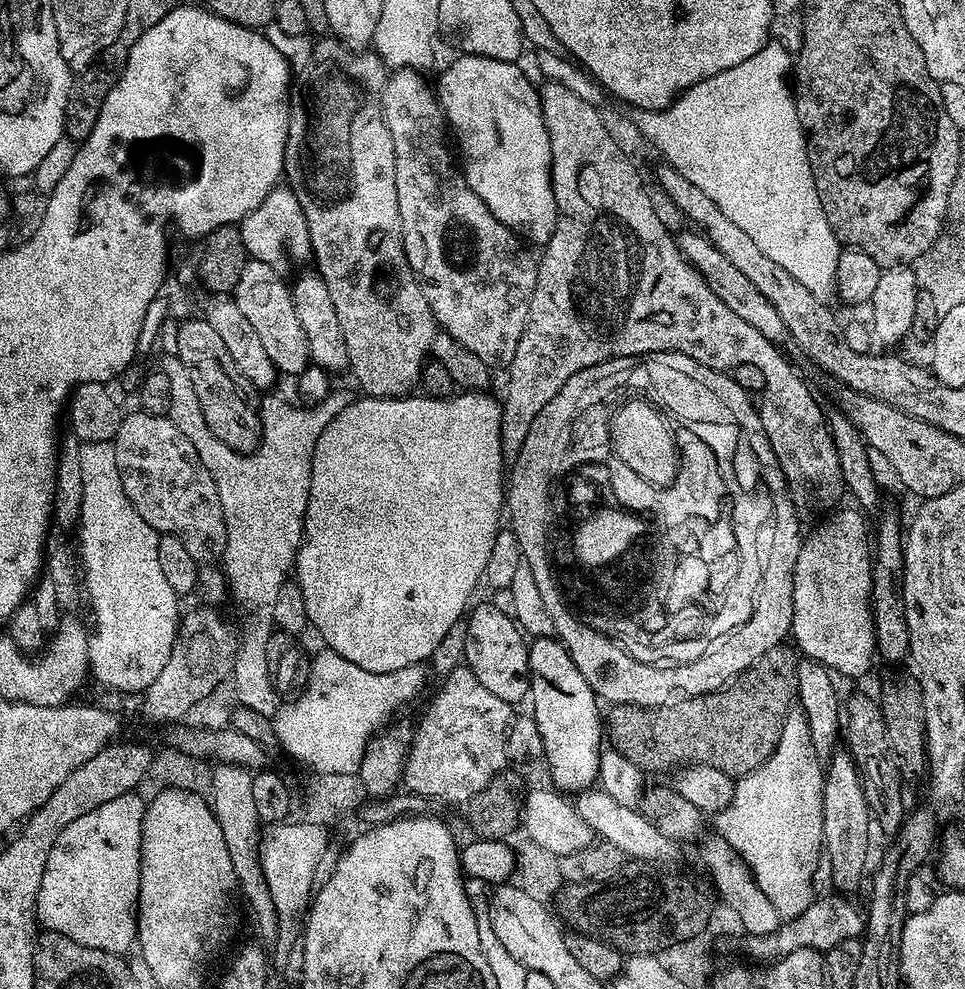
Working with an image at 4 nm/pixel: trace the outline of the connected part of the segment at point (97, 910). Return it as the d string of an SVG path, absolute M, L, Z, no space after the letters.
M140 794L114 798L114 802L106 802L98 806L98 810L90 810L90 814L82 814L82 818L70 822L70 826L62 830L62 834L50 850L50 858L46 862L40 887L40 897L36 903L37 921L47 931L66 934L74 938L74 942L82 942L91 948L117 954L127 953L127 948L137 943L136 903L140 889L142 822L145 807L145 797L140 797Z

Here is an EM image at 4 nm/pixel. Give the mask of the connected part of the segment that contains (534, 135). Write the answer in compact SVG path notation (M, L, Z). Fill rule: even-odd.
M460 54L457 57L457 60L441 74L440 81L435 81L434 91L436 101L439 102L440 109L444 111L447 127L451 131L452 128L456 131L456 140L460 143L460 152L464 155L464 164L462 163L464 180L470 186L470 190L474 190L474 194L478 194L478 198L482 198L482 202L486 202L486 210L490 210L490 214L494 214L494 218L498 218L498 222L502 222L502 226L506 226L525 241L531 242L533 240L537 246L543 246L548 243L548 239L552 237L556 229L556 199L552 189L550 138L546 130L546 122L542 118L542 106L540 105L540 93L537 85L534 86L528 81L528 76L519 68L521 66L519 63L510 60L495 60L485 56L469 56L467 54Z

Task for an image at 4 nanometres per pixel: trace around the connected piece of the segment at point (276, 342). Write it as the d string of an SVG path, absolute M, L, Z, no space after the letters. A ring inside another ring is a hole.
M249 258L242 266L242 274L238 274L234 299L238 310L242 310L242 314L250 321L250 326L254 326L277 373L284 375L285 372L286 375L296 378L310 367L312 355L306 330L302 330L298 310L294 310L291 287L286 280L284 284L283 278L276 271L278 268L275 264Z

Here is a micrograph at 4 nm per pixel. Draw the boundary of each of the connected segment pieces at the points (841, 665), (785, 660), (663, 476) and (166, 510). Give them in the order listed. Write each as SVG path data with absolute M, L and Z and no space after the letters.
M841 507L839 510L833 511L831 514L823 517L815 525L816 528L812 533L803 537L800 549L798 550L798 562L794 562L794 618L792 619L791 639L796 639L795 647L809 661L816 661L820 665L824 665L828 671L840 676L864 676L872 668L872 656L877 655L876 651L876 631L874 630L874 622L872 621L872 558L873 553L870 551L870 528L864 525L863 511L855 512L852 508Z
M781 646L774 650L766 650L758 662L754 662L742 674L738 674L725 688L714 690L710 694L691 696L688 700L680 700L676 704L666 704L663 708L634 708L630 704L622 704L611 709L606 716L606 740L613 749L637 764L645 773L668 772L679 769L689 762L696 764L712 764L725 772L727 776L739 778L747 772L753 772L770 758L770 754L778 744L782 734L782 726L786 714L794 706L797 699L798 656L791 647Z
M638 398L642 400L630 400L628 401L616 414L613 415L613 418L611 419L611 425L610 425L610 442L611 442L611 451L615 452L613 455L620 460L622 463L626 464L630 468L630 470L634 470L636 474L639 474L639 476L642 476L642 478L646 479L649 483L653 484L653 486L657 488L666 487L669 486L671 481L673 480L675 476L675 470L676 470L676 462L677 462L677 456L676 456L676 445L674 443L674 434L671 430L671 427L668 428L667 424L664 422L665 417L663 416L663 413L653 404L653 406L644 401L644 398Z
M135 411L121 419L116 439L111 441L126 498L142 514L145 524L165 536L178 538L197 565L215 565L226 550L226 522L210 470L202 466L194 442L167 415Z

